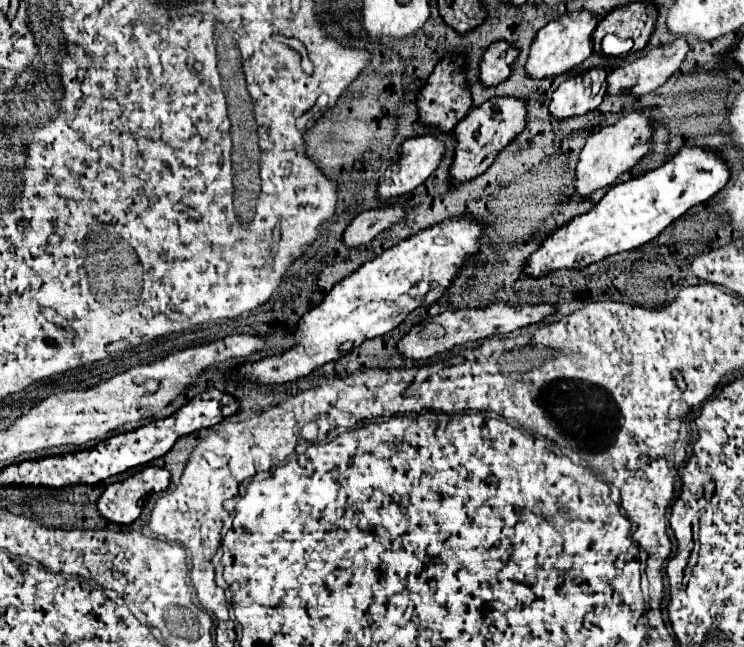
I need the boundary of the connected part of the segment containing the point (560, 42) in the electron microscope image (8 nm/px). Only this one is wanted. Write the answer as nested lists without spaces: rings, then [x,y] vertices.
[[[576,11],[576,13],[562,15],[562,17],[554,19],[552,23],[548,23],[546,27],[542,27],[530,45],[530,53],[528,53],[528,59],[524,65],[528,77],[532,77],[536,81],[548,79],[548,77],[558,77],[558,75],[572,71],[574,67],[578,67],[592,53],[592,31],[594,31],[596,23],[598,23],[596,15],[592,15],[588,11]]]

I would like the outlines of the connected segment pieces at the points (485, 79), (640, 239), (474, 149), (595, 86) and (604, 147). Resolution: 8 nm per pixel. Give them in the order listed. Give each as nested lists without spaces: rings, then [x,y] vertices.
[[[506,41],[492,43],[480,59],[480,85],[492,87],[502,83],[510,75],[510,63],[516,59],[516,53],[518,51]]]
[[[682,145],[668,163],[640,177],[614,185],[592,211],[578,215],[572,219],[572,223],[556,229],[540,245],[540,249],[530,255],[526,273],[532,277],[542,277],[546,271],[556,271],[562,267],[582,269],[604,259],[606,255],[636,249],[652,241],[690,207],[718,193],[728,179],[728,167],[714,153],[700,147]]]
[[[494,97],[482,103],[480,107],[474,107],[468,111],[468,115],[454,127],[454,161],[448,171],[450,185],[460,185],[464,181],[470,181],[478,175],[482,175],[490,163],[496,159],[496,155],[524,129],[526,125],[526,103],[522,99],[514,97]]]
[[[590,69],[582,75],[570,77],[552,93],[550,113],[558,121],[586,115],[588,111],[594,111],[602,103],[604,93],[606,93],[606,71]]]
[[[638,111],[630,113],[622,117],[618,123],[600,129],[598,133],[586,139],[586,145],[578,155],[574,195],[588,197],[598,189],[610,187],[618,175],[632,169],[648,151],[650,151],[650,125],[648,125],[648,115],[644,113]]]

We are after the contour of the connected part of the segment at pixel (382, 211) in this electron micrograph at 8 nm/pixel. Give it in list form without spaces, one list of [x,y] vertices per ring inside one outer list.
[[[380,207],[372,211],[364,211],[356,215],[350,225],[344,229],[342,243],[346,247],[360,247],[366,245],[374,235],[378,235],[382,229],[388,229],[392,223],[400,221],[404,217],[404,211],[396,207]]]

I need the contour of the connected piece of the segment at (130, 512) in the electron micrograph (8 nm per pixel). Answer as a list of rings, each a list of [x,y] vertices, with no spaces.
[[[148,465],[142,471],[130,475],[128,479],[108,485],[96,501],[98,513],[112,523],[128,525],[142,513],[144,499],[154,489],[166,489],[168,485],[170,473],[166,469]]]

